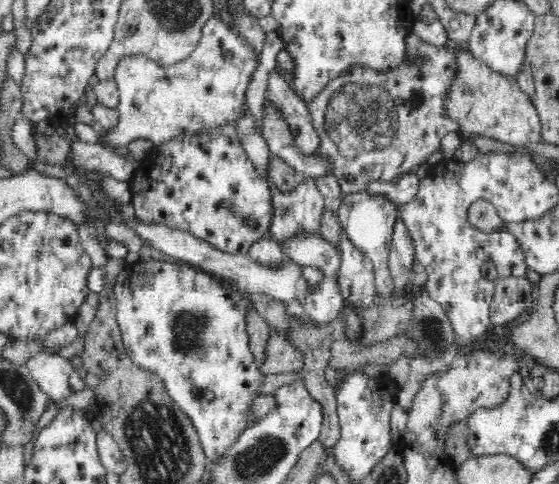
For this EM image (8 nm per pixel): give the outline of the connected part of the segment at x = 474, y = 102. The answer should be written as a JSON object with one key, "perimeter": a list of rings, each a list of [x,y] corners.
{"perimeter":[[[463,48],[456,54],[456,75],[452,78],[452,85],[446,92],[446,98],[440,104],[440,109],[444,110],[444,118],[454,122],[455,132],[463,142],[467,142],[470,136],[490,138],[490,140],[498,140],[498,142],[520,147],[530,146],[541,141],[541,126],[537,110],[532,107],[528,97],[520,90],[517,80],[498,75],[474,58],[468,48]]]}

